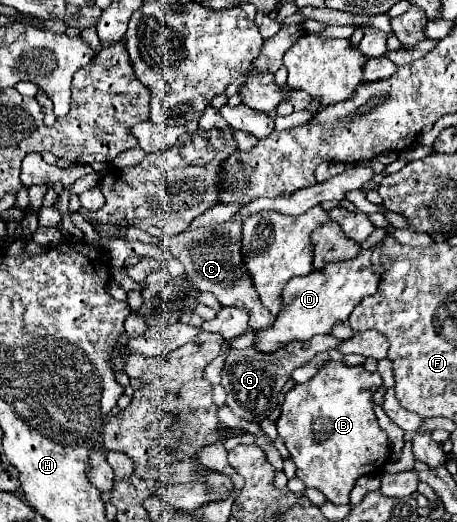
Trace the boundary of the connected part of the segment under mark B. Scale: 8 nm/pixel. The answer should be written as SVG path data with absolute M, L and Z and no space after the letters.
M331 360L331 362L327 362L311 380L307 380L307 382L303 382L303 384L295 384L295 386L285 394L285 402L283 402L283 406L281 406L281 414L279 414L279 420L275 422L275 426L277 426L279 436L283 438L289 454L291 454L293 464L297 466L297 478L303 480L307 488L317 488L319 492L323 492L323 494L327 496L327 500L333 502L333 504L349 504L349 492L351 492L355 480L357 480L359 476L375 474L375 470L379 470L379 468L389 460L391 450L389 450L387 434L379 428L377 416L375 416L375 412L373 412L373 394L375 394L375 390L377 390L379 386L381 386L381 378L379 378L377 372L367 372L363 366L345 366L343 362L333 362L333 360Z

